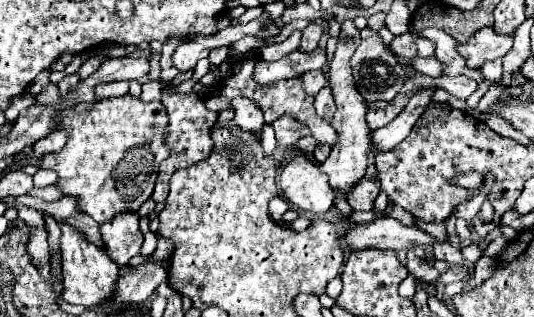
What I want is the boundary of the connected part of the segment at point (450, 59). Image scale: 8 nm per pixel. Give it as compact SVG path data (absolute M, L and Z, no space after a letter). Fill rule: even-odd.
M426 28L426 30L420 32L420 36L430 38L436 44L434 56L444 66L444 70L442 70L444 76L460 76L460 74L464 74L464 76L474 78L476 82L484 80L484 76L480 74L478 68L468 68L466 66L464 56L458 52L458 42L450 34L446 34L440 28Z

